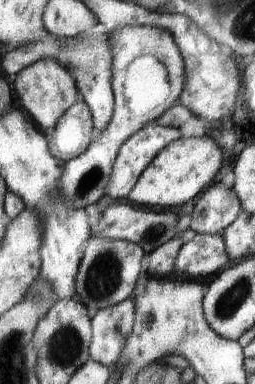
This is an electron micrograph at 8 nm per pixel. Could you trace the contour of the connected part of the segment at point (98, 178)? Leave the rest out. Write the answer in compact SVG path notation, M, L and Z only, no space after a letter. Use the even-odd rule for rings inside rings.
M129 25L113 29L108 35L112 44L112 91L115 93L115 108L107 130L99 136L94 136L94 141L83 155L65 163L63 178L60 180L60 198L71 209L84 209L88 204L95 204L103 197L111 182L112 168L115 166L121 145L145 125L159 120L174 104L181 104L185 80L184 60L175 46L176 41L165 28Z

